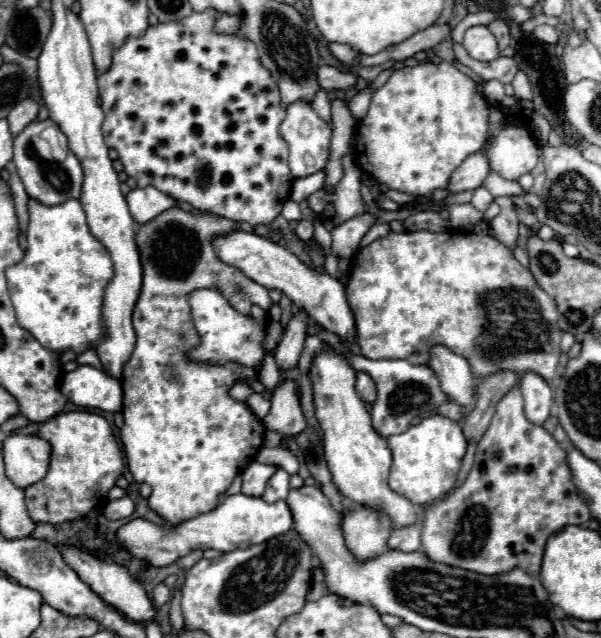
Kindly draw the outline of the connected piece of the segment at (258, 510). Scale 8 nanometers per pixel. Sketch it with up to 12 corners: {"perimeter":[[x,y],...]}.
{"perimeter":[[238,493],[162,529],[146,519],[116,537],[164,567],[192,549],[228,553],[294,529],[286,501]]}

